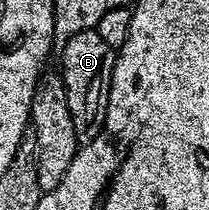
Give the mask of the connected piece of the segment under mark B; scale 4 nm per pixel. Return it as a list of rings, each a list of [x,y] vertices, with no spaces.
[[[97,29],[76,32],[76,36],[65,39],[61,46],[60,73],[64,88],[68,92],[68,112],[72,112],[72,128],[76,128],[79,146],[86,146],[94,142],[104,128],[116,51],[108,48],[104,40],[100,40]]]

